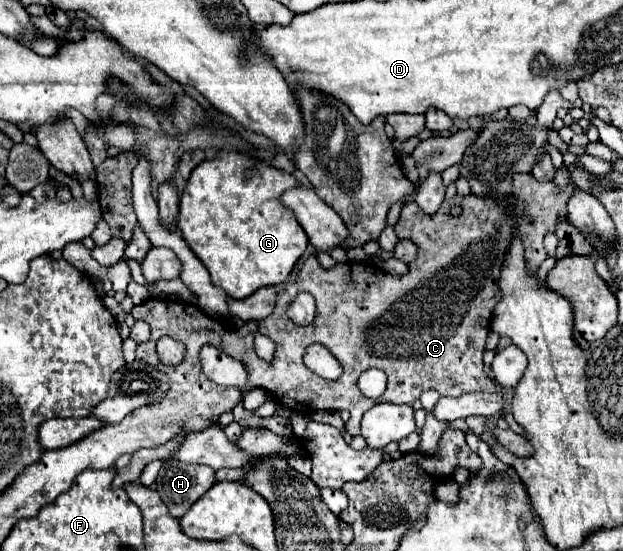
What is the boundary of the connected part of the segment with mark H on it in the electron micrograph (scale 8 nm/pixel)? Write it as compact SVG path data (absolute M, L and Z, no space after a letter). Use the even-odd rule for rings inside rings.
M176 458L164 460L156 478L158 494L168 506L170 514L176 518L182 518L188 508L212 488L214 482L216 480L212 468L184 464Z

